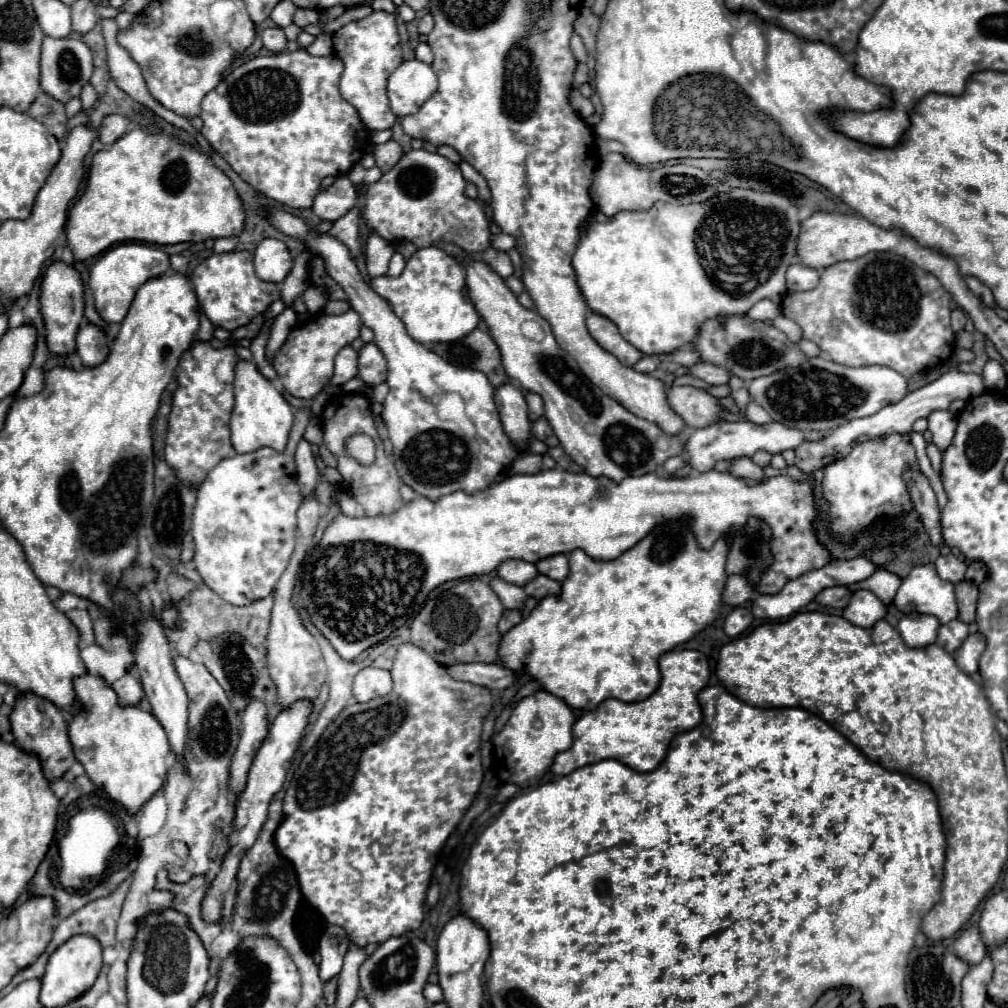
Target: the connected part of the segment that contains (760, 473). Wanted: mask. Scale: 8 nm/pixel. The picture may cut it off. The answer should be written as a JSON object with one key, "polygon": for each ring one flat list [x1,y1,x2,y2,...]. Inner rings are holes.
{"polygon":[[740,457,734,461,734,465,730,467,730,473,736,477,746,477,746,479,754,479,754,481,764,481,764,469,754,465,748,457]]}

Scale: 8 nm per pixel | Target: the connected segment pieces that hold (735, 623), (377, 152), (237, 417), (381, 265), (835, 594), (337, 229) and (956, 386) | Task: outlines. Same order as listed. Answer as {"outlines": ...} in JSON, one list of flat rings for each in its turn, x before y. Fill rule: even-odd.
{"outlines":[[[736,607,724,621,724,633,732,639,740,637,752,625,752,613,748,607]],[[386,141,382,145,376,145,374,147,374,159,376,159,376,165,380,167,380,171,388,171,392,169,392,165,396,165,396,161,402,157,402,147,396,143,396,141]],[[238,361,236,363,236,379,234,379,234,409,230,419,232,431,232,445,236,453,252,453,260,447,272,447,274,451,284,451,288,443,288,435,294,423,294,411,282,393,274,387,272,381,260,375,258,367,252,361]],[[372,233,368,243,366,243,366,267,368,267,368,275,370,279,376,279,376,277,382,277,386,275,388,271,388,261,394,253,394,247,384,241,380,235]],[[828,587,816,597,816,601,820,605,832,607,832,609,844,609,848,605,850,597,852,597,852,591,846,587]],[[350,209,344,217,336,219,330,229,330,235,342,241,350,249,352,257,358,257,360,255,360,211]],[[952,357,948,361,950,369,940,377,936,379,934,383,928,383,926,387,920,387,916,391,912,391,910,395,906,395,902,401,894,403,894,405,888,405,884,409,880,409,878,413,870,415,870,417,862,417,862,419,856,419,856,421,850,421,846,425,840,425,836,427,834,431,828,433,828,437,820,439,820,441,810,441,810,443,804,443,796,449,796,467,804,473,812,473,816,469,822,469,826,465,830,465,832,461,840,459,840,457,846,457,852,447,860,441,872,441,872,439,880,439,880,437,888,437,892,433,912,433,912,423,920,417,928,417,932,411,938,411,938,409,948,409,952,401,956,399,972,399,972,397,978,397,982,393,986,393,986,387,984,387,984,381,982,381,982,375,976,375,976,373,962,373,958,371,958,361]]]}

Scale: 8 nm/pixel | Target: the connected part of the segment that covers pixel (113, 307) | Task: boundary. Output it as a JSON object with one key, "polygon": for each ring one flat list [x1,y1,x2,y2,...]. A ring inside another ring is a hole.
{"polygon":[[124,242,112,247,112,249,108,249,106,253,102,253,98,257,94,267,90,269,88,285,90,285,92,295,94,295,96,311,100,313,100,317,106,323,122,323,122,319,126,317,138,287,144,285,148,279,158,277,158,275,162,275,166,271,170,271,170,259,157,245]]}

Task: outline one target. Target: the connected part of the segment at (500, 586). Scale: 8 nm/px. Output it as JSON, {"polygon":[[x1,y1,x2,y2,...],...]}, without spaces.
{"polygon":[[500,577,490,579,490,587,492,587,492,591,500,597,502,605,504,605,506,609,522,609,522,607,524,607,524,601,526,601,528,595,524,593,522,587,512,585,512,583,506,583,506,581,502,581]]}

